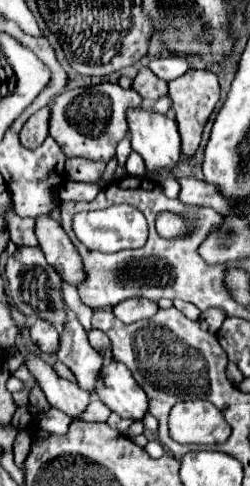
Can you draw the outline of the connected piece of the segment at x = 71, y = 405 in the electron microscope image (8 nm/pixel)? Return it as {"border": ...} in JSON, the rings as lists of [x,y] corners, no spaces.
{"border":[[[28,355],[26,365],[34,379],[40,383],[42,391],[46,393],[50,405],[66,413],[72,421],[78,421],[78,417],[86,411],[90,403],[90,395],[86,395],[86,391],[82,391],[76,383],[58,377],[52,365],[42,361],[38,355]]]}

